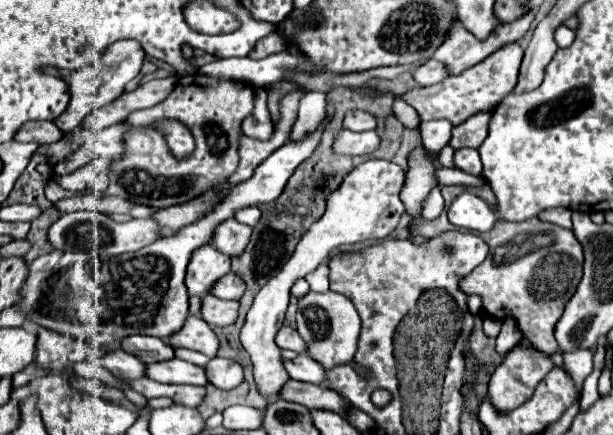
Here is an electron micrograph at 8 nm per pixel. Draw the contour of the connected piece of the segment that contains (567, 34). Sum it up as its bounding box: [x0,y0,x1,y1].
[554,25,574,48]

